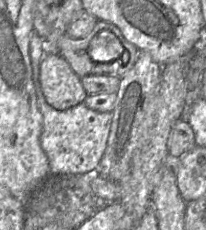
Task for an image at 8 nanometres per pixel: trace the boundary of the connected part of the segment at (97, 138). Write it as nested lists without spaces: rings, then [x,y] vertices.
[[[33,32],[29,42],[29,56],[37,104],[42,115],[40,144],[48,158],[50,175],[73,175],[95,171],[107,145],[111,113],[91,110],[83,102],[62,111],[51,107],[45,100],[39,79],[40,63],[45,53],[44,41]]]

